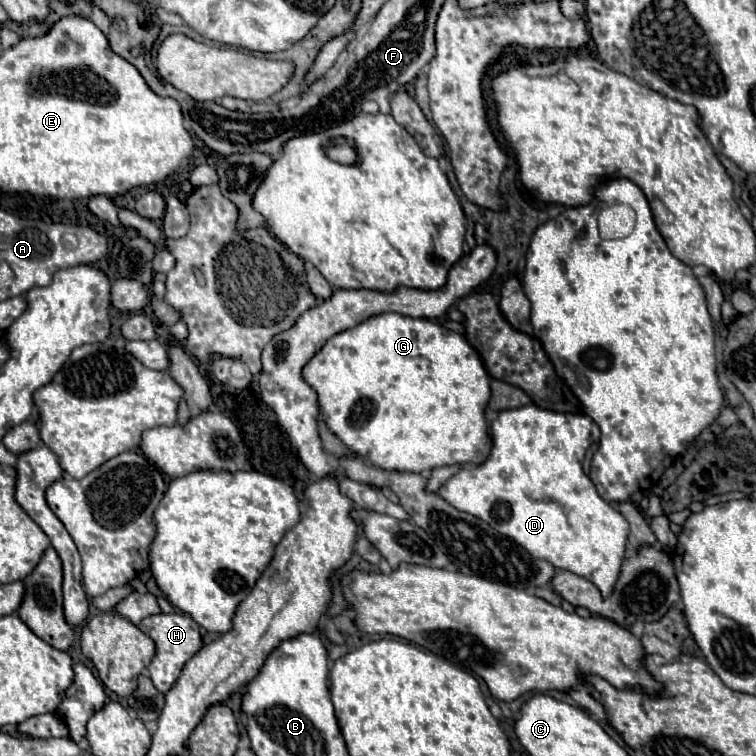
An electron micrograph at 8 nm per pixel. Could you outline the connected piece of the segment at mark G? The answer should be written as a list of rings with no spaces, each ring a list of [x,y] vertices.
[[[387,312],[381,316],[373,316],[371,320],[355,326],[353,330],[341,332],[327,340],[327,344],[309,360],[309,364],[303,368],[303,378],[317,390],[319,396],[319,408],[321,414],[327,416],[327,426],[349,446],[357,456],[369,458],[375,466],[385,470],[399,470],[399,472],[423,472],[433,470],[439,466],[451,466],[451,464],[481,464],[487,460],[487,420],[485,420],[485,408],[491,396],[489,388],[489,374],[485,368],[481,368],[481,356],[471,348],[471,344],[457,332],[449,332],[443,326],[429,322],[425,318],[407,318],[395,312]]]

